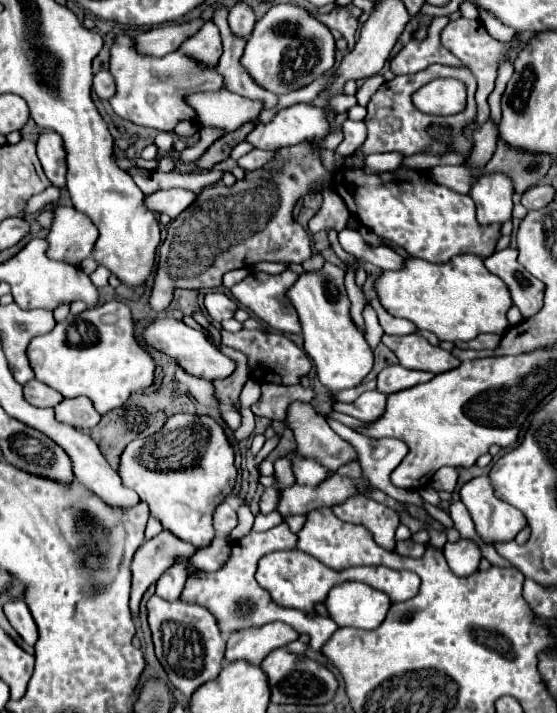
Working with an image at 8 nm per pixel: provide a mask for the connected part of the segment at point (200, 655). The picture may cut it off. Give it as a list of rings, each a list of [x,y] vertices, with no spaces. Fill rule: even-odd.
[[[151,596],[147,602],[149,610],[149,626],[153,632],[155,654],[165,668],[169,682],[183,694],[191,696],[201,684],[213,680],[223,664],[225,654],[225,638],[219,632],[215,616],[199,604],[177,602],[169,604],[159,596]]]

